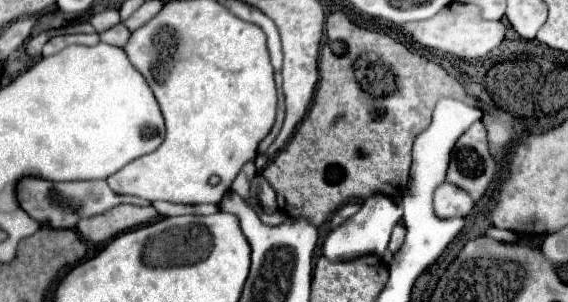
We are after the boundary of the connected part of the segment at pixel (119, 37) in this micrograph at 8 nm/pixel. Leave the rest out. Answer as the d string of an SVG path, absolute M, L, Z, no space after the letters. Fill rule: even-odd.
M118 23L118 25L114 25L112 29L108 29L108 31L100 33L100 41L108 43L108 45L116 45L116 47L124 47L124 45L128 43L130 35L132 35L132 31L130 31L130 29L126 27L126 25Z

